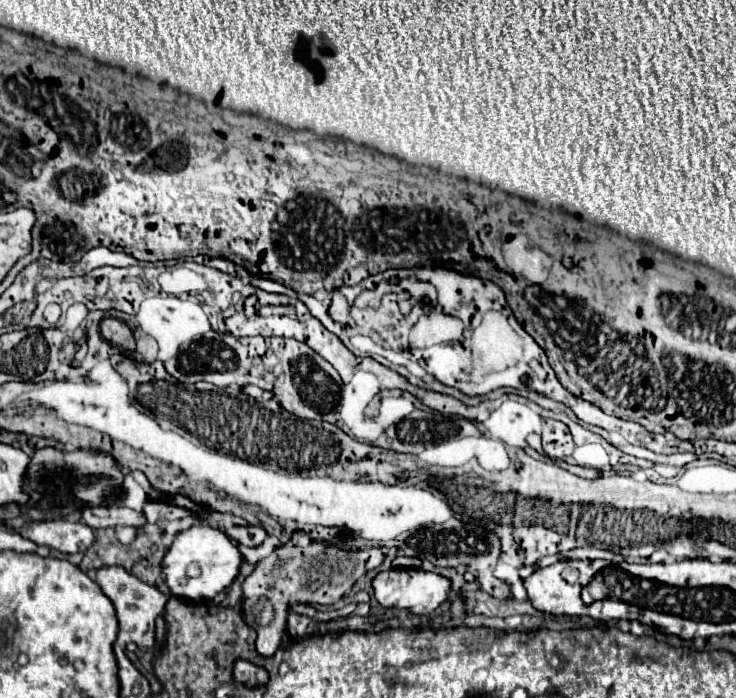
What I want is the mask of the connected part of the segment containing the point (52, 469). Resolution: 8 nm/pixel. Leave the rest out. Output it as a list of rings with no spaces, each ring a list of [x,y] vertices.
[[[37,448],[29,458],[23,490],[29,496],[27,506],[47,510],[75,504],[75,508],[99,506],[103,502],[101,494],[111,494],[113,502],[123,496],[123,472],[119,462],[107,452],[93,450],[59,450],[59,448]]]

